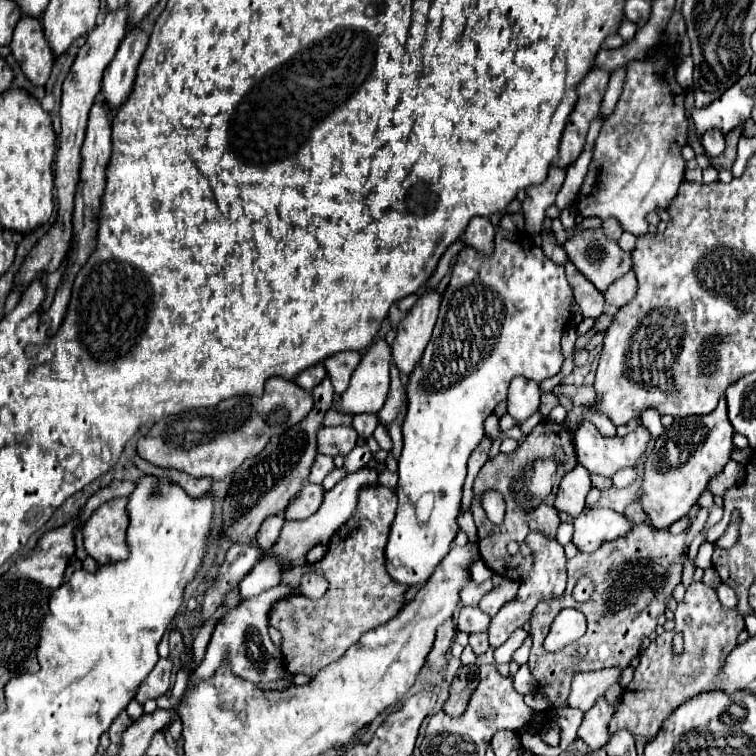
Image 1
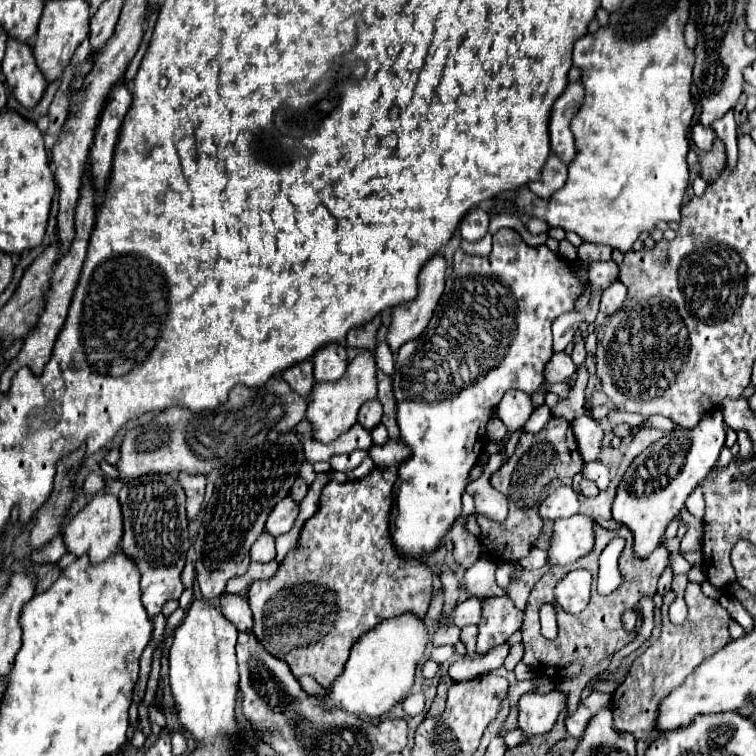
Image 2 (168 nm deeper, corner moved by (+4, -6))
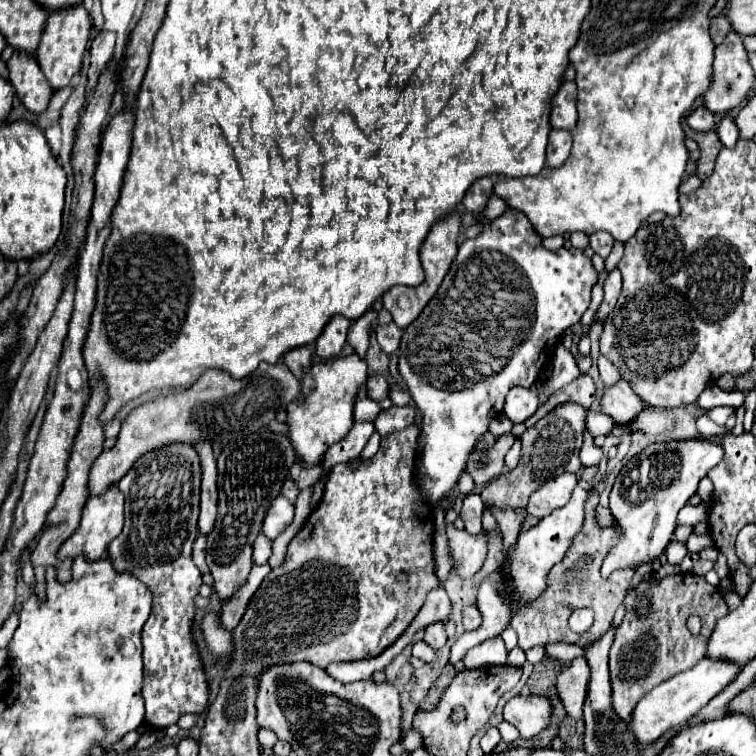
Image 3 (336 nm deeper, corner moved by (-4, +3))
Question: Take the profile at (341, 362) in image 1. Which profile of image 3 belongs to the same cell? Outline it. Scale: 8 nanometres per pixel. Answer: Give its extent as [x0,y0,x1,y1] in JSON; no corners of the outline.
[317,316,351,358]

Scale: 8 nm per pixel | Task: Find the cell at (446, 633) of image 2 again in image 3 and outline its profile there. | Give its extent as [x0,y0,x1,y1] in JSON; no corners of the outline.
[423,622,447,650]

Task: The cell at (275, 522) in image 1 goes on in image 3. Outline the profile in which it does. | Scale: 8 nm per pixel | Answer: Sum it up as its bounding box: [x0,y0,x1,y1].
[253,536,271,564]

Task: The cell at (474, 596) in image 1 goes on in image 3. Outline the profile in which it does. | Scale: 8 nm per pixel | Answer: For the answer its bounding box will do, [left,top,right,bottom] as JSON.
[459,494,485,534]

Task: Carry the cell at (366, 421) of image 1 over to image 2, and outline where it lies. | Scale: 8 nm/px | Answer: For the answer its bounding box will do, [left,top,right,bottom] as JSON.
[359,401,381,431]

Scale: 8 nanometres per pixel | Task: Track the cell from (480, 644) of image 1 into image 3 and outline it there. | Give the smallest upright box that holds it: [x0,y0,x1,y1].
[463,604,481,630]

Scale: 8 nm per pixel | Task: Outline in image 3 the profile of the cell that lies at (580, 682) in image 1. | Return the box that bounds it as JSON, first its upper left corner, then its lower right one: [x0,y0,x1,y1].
[503,696,551,738]

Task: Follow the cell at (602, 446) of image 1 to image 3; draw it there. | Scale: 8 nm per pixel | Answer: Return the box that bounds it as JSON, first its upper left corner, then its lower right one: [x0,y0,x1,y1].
[587,410,613,436]

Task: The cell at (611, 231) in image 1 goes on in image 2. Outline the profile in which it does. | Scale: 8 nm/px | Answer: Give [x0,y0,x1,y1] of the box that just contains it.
[577,241,611,263]

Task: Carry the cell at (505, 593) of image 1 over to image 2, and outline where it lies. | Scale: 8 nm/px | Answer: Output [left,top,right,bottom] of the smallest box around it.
[447,599,483,627]

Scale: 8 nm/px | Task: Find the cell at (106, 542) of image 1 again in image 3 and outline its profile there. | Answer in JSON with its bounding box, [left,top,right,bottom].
[57,486,123,562]

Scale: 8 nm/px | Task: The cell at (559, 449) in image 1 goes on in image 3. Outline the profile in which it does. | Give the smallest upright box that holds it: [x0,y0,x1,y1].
[481,404,587,508]

